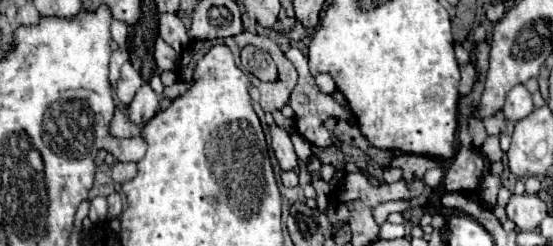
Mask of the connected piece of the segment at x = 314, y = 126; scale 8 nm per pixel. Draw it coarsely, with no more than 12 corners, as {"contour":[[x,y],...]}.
{"contour":[[299,48],[285,56],[299,72],[291,108],[307,142],[327,148],[325,128],[337,116],[353,124],[349,106],[319,92]]}

